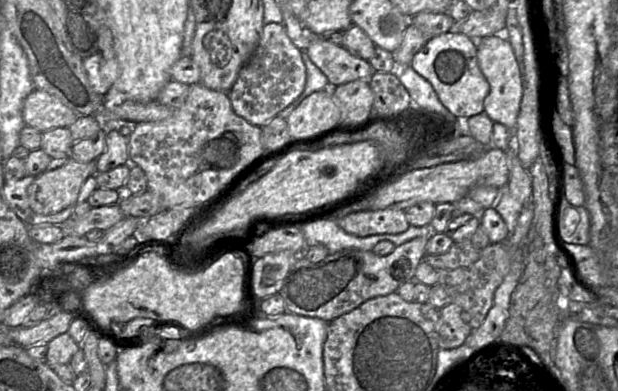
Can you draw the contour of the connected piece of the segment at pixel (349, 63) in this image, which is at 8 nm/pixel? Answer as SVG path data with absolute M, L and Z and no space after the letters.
M311 35L311 43L309 47L306 49L306 53L310 57L311 61L327 77L330 86L338 86L358 79L369 80L369 85L370 85L370 78L373 75L374 70L371 67L369 61L363 60L361 58L352 55L344 46L336 45L331 42L328 42L324 40L321 36Z

